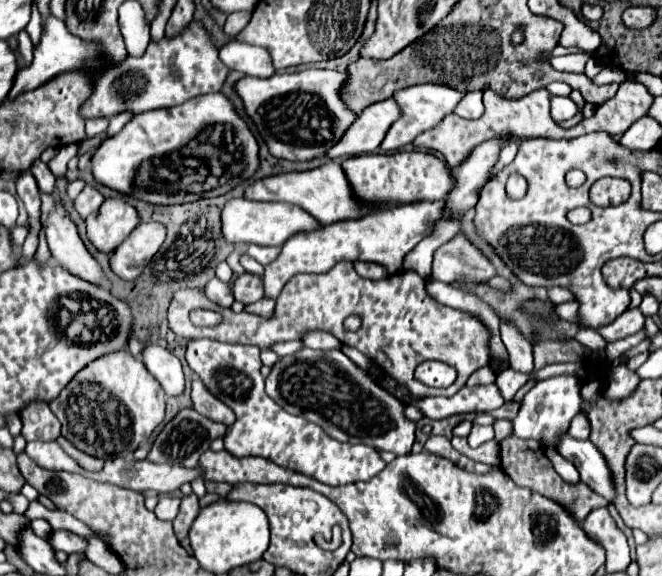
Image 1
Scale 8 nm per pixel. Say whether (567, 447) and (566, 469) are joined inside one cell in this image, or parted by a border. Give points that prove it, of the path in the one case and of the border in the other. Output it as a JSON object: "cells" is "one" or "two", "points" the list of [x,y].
{"cells":"two","points":[[555,447],[556,452],[562,458],[572,462],[578,469],[581,483]]}

